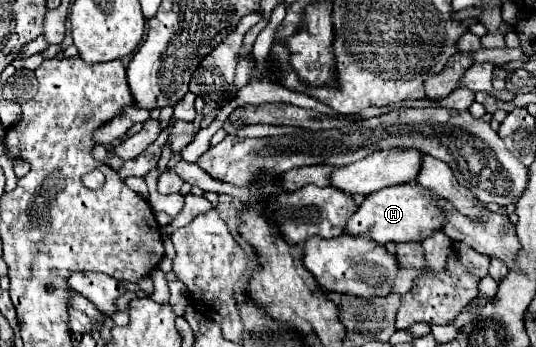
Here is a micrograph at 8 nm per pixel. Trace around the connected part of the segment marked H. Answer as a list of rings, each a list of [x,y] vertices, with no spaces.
[[[404,183],[370,193],[364,199],[364,203],[354,211],[354,215],[346,221],[344,233],[352,237],[366,237],[378,245],[388,245],[388,243],[422,241],[422,237],[428,237],[440,227],[442,227],[442,211],[434,203],[434,193],[424,189],[422,185]]]

